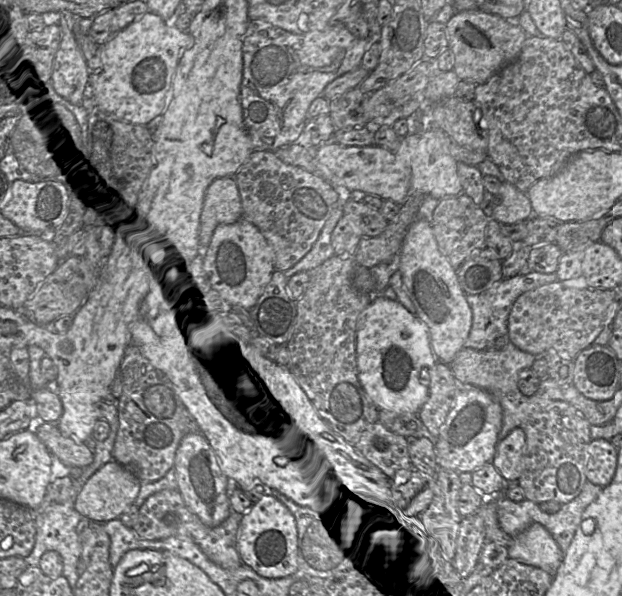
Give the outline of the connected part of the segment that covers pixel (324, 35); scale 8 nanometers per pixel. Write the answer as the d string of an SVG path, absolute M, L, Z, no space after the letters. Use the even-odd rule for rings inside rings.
M262 19L248 23L243 39L243 74L240 86L240 103L244 127L256 150L275 151L294 143L307 121L310 103L321 96L328 83L360 66L361 59L371 39L357 38L345 26L327 26L323 30L295 34Z

